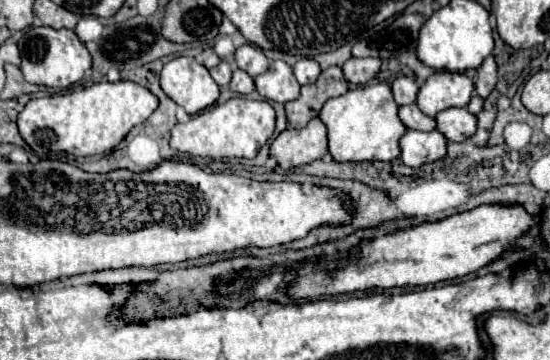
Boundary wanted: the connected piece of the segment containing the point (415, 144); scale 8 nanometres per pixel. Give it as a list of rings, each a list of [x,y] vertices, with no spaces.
[[[409,129],[401,137],[399,145],[401,145],[401,161],[409,167],[421,167],[425,163],[439,161],[447,153],[447,139],[437,129],[429,133]]]

